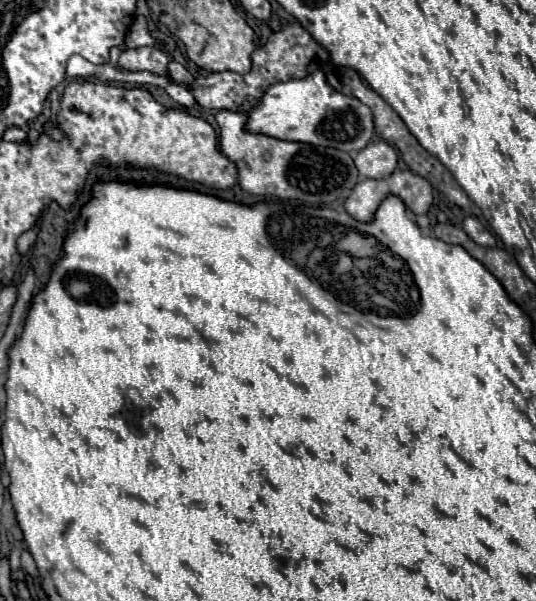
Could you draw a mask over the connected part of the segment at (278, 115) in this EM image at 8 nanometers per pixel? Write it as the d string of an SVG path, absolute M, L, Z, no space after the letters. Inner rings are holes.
M315 71L303 79L271 85L261 101L247 113L245 131L263 133L281 141L309 143L319 147L341 149L347 153L361 151L373 139L373 113L361 101L333 91L323 71Z

